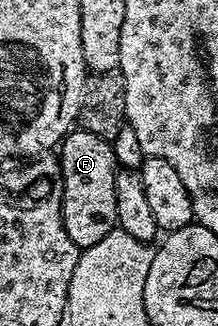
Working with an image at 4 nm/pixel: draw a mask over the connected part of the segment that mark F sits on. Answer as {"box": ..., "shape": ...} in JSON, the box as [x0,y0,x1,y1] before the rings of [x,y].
{"box":[58,128,118,251],"shape":[[[77,128],[64,138],[59,153],[58,176],[64,185],[62,223],[66,235],[83,251],[106,239],[106,235],[117,228],[114,195],[114,179],[118,172],[116,156],[109,142],[103,141],[98,135],[90,135],[82,128]]]}

